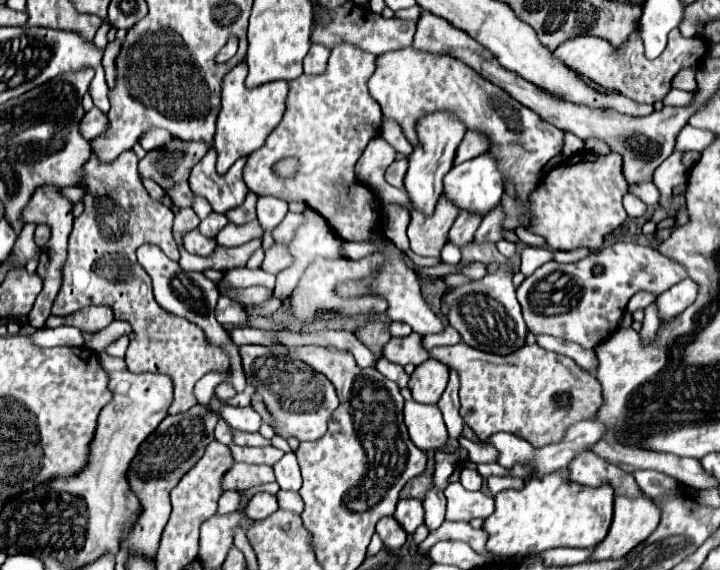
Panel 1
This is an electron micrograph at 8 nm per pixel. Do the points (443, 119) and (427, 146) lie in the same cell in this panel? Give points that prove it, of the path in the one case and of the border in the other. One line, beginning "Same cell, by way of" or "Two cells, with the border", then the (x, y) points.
Same cell, by way of (433, 138)

